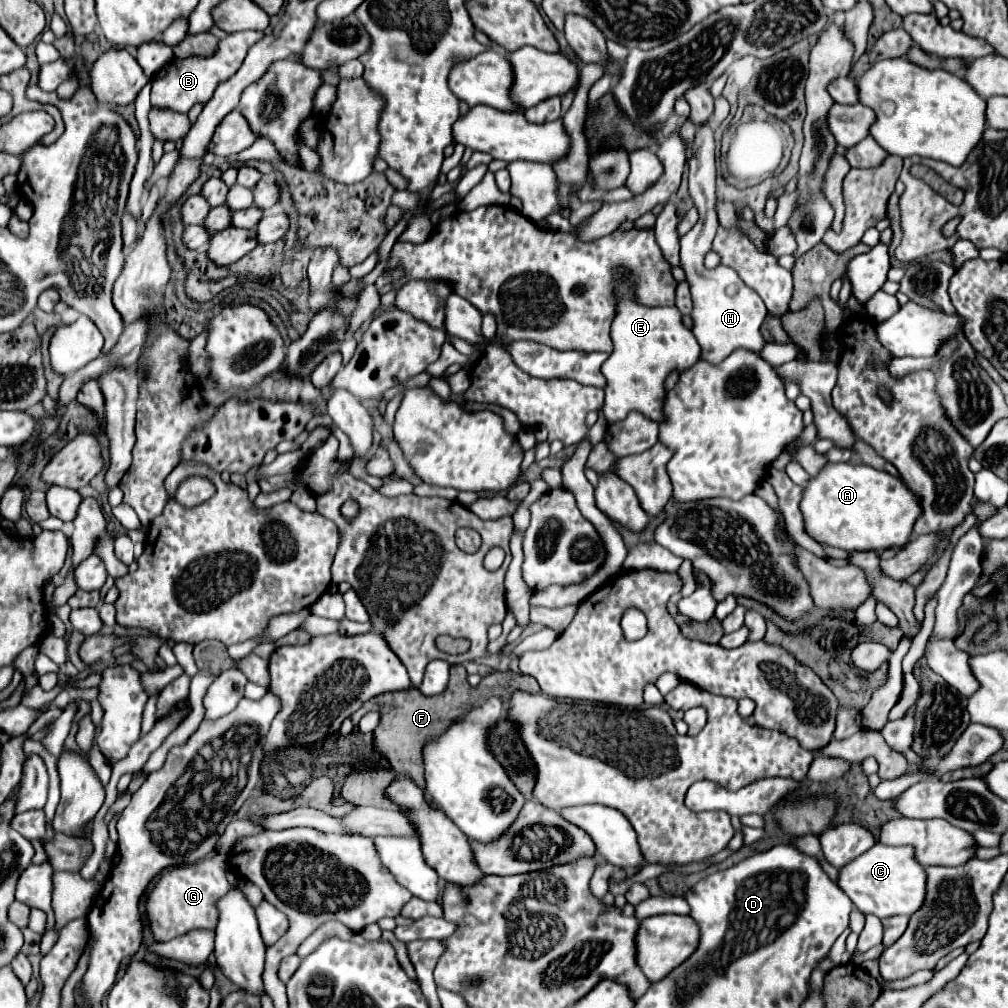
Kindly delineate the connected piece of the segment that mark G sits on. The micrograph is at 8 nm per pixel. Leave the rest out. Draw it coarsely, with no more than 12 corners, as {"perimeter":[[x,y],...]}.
{"perimeter":[[227,855],[173,867],[145,895],[155,939],[215,929]]}

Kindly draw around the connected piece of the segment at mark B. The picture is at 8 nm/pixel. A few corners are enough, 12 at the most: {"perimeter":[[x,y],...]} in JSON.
{"perimeter":[[261,31],[219,41],[211,57],[171,61],[151,105],[187,113],[229,79]]}

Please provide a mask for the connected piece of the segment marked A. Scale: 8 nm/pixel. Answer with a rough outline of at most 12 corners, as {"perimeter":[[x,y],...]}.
{"perimeter":[[827,463],[805,531],[845,551],[901,549],[921,499],[901,477]]}

